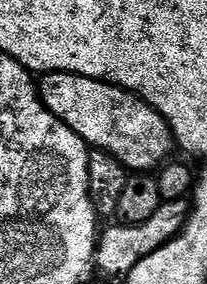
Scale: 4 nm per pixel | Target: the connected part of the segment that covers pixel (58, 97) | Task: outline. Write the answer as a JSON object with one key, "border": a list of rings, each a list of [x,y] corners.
{"border":[[[48,72],[38,81],[37,87],[44,106],[53,115],[64,120],[92,149],[100,148],[113,154],[132,173],[150,173],[152,170],[158,169],[172,155],[173,137],[165,118],[134,92],[127,92],[115,84],[85,78],[72,72]]]}

